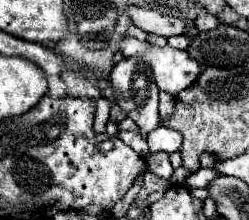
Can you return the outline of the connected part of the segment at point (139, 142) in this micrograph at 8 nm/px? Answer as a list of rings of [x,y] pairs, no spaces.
[[[119,131],[117,136],[140,156],[148,156],[149,147],[147,141],[144,140],[138,133],[134,131]]]

